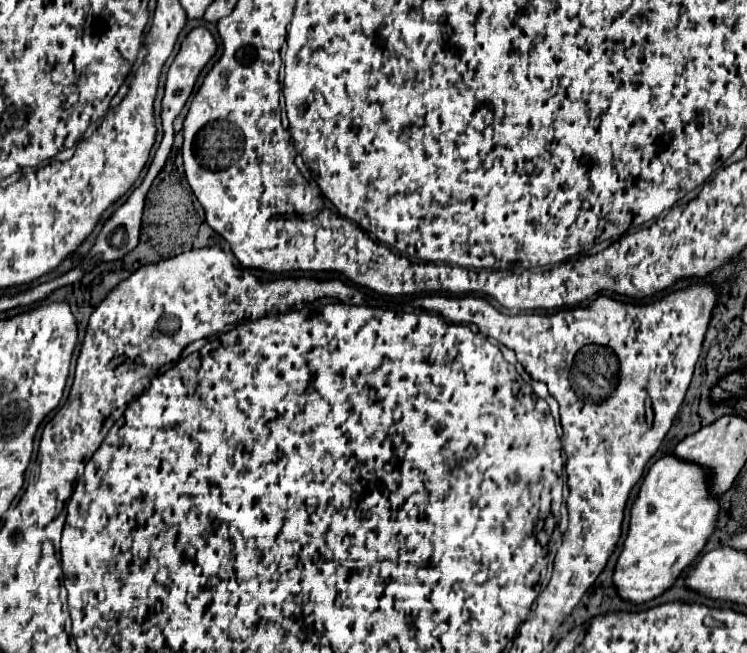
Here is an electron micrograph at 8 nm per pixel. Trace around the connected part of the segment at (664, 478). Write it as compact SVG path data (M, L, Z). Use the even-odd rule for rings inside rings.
M662 456L660 460L656 460L650 466L648 474L644 476L636 500L630 508L628 536L624 540L624 548L618 556L612 576L612 584L616 586L618 596L626 602L642 604L668 590L676 582L676 578L684 572L684 568L688 568L688 564L704 548L708 536L714 532L718 510L720 510L718 500L706 488L706 472L698 468L698 464L688 464L674 456Z

